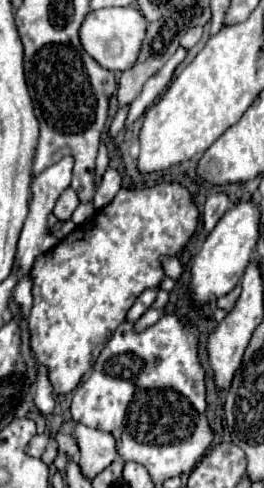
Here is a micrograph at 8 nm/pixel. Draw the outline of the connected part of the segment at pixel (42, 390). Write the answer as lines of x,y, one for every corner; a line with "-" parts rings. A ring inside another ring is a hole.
37,364
37,378
35,378
35,406
41,410
41,414
51,414
55,406
53,388
47,378
47,366

